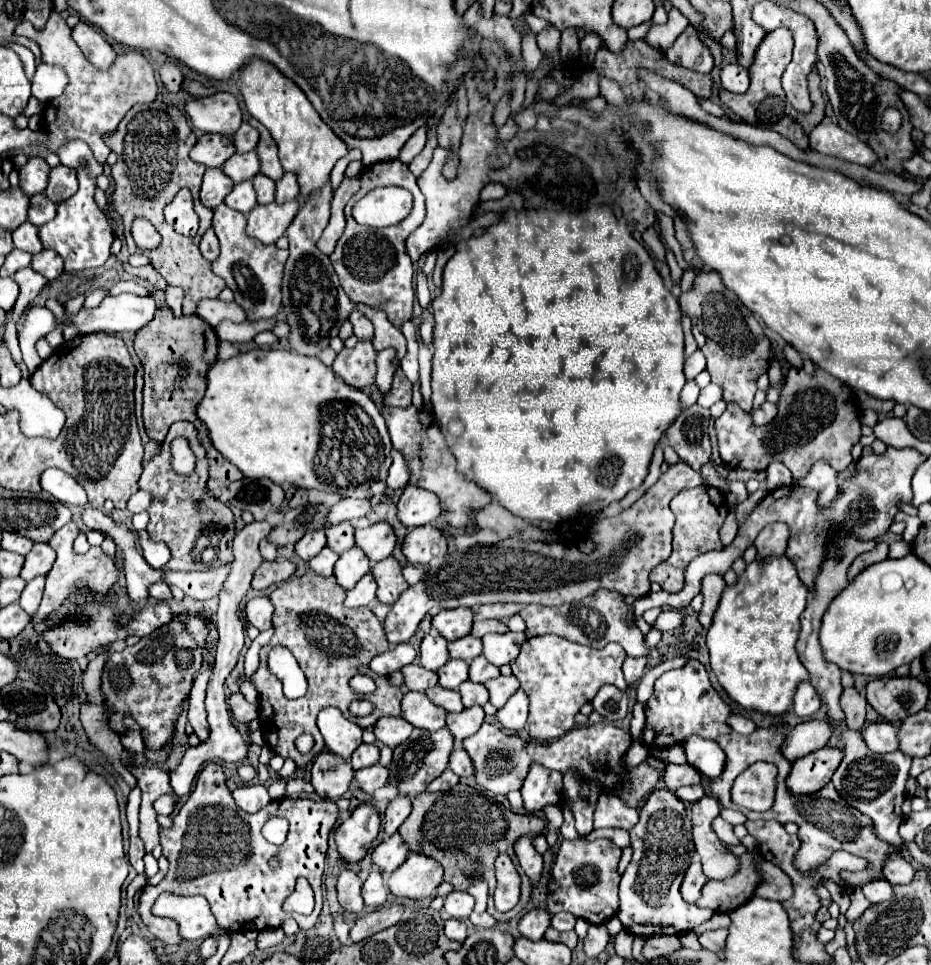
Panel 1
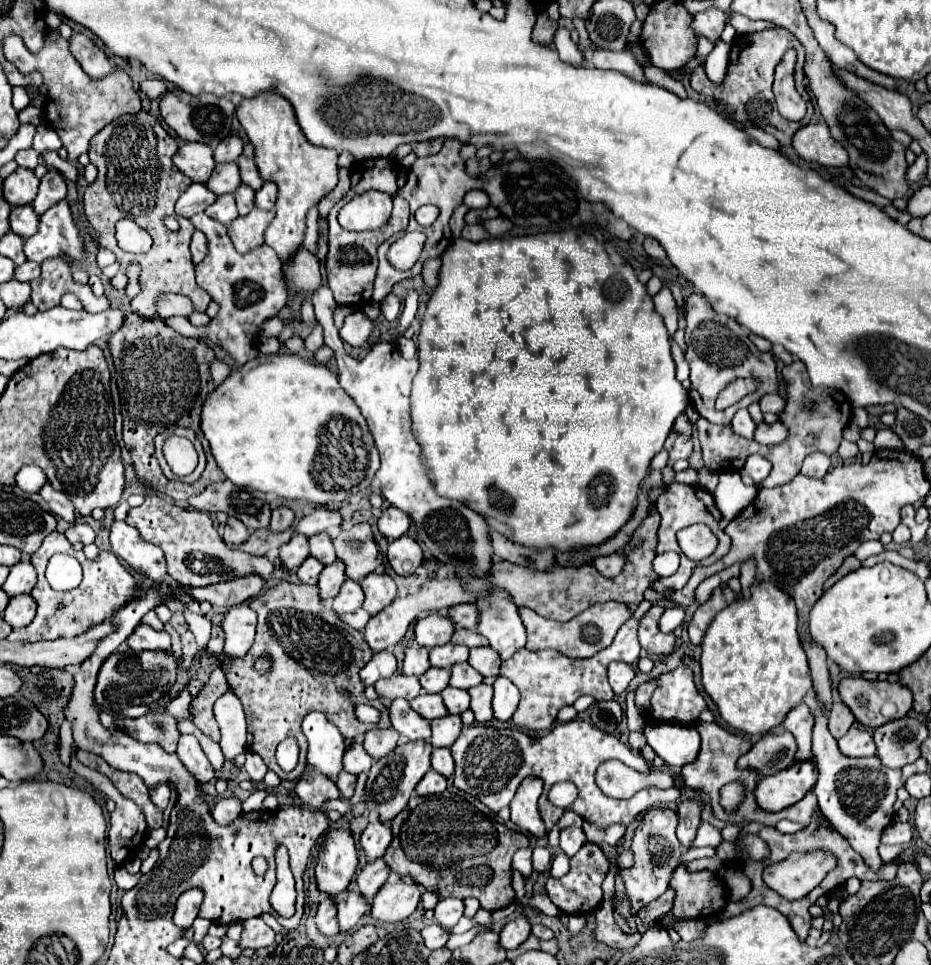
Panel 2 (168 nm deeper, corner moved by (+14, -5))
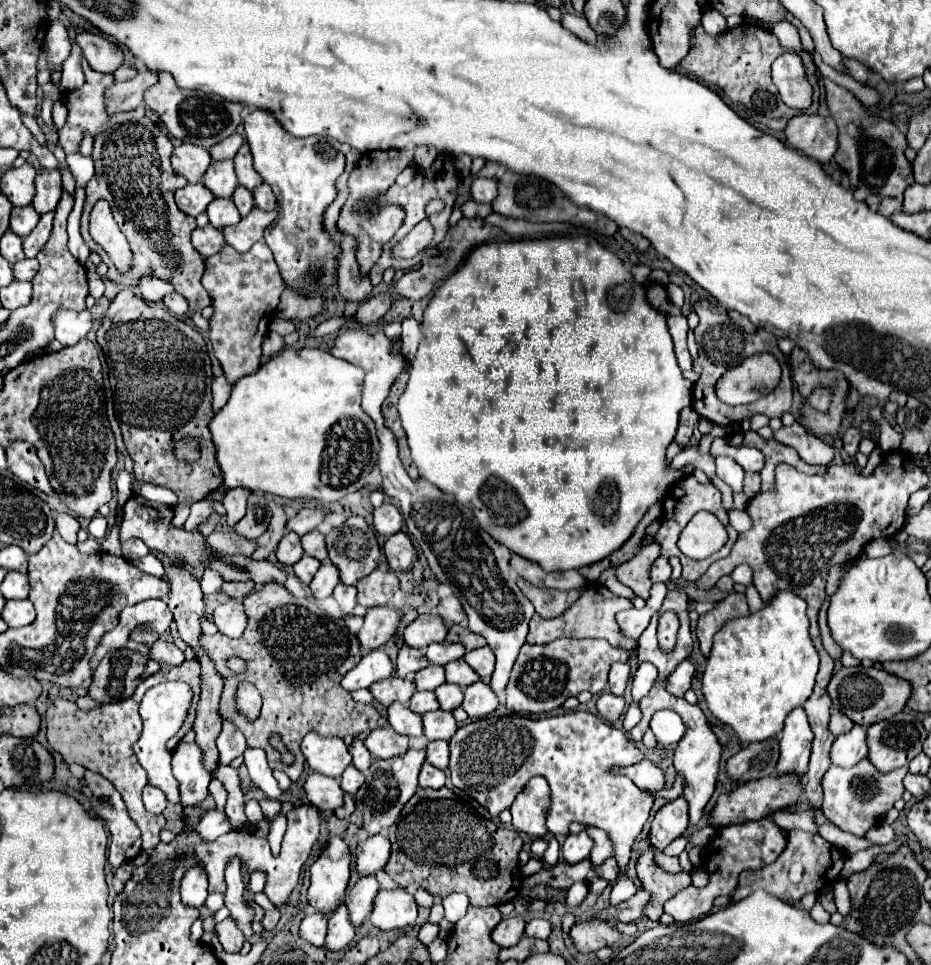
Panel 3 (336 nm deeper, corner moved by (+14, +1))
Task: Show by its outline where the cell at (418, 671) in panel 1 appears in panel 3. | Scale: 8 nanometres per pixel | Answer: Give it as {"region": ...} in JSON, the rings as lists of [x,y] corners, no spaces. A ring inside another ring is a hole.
{"region":[[[390,676],[390,678],[384,678],[384,680],[378,680],[370,686],[374,698],[384,704],[384,706],[390,706],[392,702],[408,702],[410,696],[414,694],[416,686],[412,680],[406,680],[406,678],[400,678],[400,676]]]}

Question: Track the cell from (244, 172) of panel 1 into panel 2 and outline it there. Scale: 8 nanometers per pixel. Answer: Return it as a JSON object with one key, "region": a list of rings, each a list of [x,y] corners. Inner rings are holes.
{"region":[[[230,162],[230,164],[216,164],[210,180],[206,182],[208,190],[214,192],[216,196],[222,196],[222,194],[232,194],[236,192],[236,188],[240,186],[240,178],[238,178],[238,166],[236,162]]]}

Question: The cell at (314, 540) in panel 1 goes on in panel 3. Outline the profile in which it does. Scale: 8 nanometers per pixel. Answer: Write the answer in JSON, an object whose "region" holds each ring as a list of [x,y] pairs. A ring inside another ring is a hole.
{"region":[[[286,532],[286,536],[278,544],[276,556],[278,556],[280,564],[288,564],[288,566],[296,564],[304,556],[304,548],[300,544],[300,536],[294,534],[294,532]]]}

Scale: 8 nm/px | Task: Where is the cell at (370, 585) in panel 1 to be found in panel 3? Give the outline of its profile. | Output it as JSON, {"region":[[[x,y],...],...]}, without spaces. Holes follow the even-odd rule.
{"region":[[[338,584],[334,588],[334,600],[340,604],[342,614],[352,614],[354,606],[356,606],[356,586],[348,586],[348,584]]]}

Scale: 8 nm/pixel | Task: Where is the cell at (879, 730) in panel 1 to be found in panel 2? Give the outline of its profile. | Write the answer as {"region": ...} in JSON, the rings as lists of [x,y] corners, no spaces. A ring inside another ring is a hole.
{"region":[[[852,726],[840,740],[838,748],[844,756],[850,758],[862,758],[862,756],[876,756],[876,746],[872,740],[872,734],[864,728]]]}

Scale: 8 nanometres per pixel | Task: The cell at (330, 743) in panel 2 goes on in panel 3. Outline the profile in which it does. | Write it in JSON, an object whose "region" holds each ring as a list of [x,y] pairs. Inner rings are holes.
{"region":[[[316,730],[308,732],[302,740],[302,754],[312,770],[326,776],[340,776],[352,762],[352,756],[342,738],[320,736]]]}

